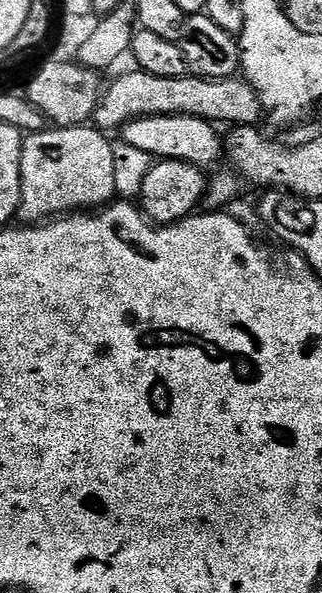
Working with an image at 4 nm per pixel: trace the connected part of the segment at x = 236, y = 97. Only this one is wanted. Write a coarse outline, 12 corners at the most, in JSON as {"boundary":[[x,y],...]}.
{"boundary":[[153,76],[102,92],[102,132],[136,118],[191,114],[256,126],[264,109],[244,78]]}

